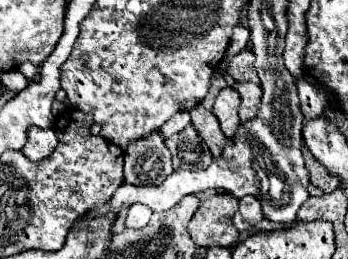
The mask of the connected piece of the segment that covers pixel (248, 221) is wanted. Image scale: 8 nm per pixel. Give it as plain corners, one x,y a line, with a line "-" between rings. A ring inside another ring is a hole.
245,196
239,200
239,210
233,216
233,224
237,226
239,232
245,232
249,228
253,228
257,222
261,222
263,210
261,210
261,202
255,196

